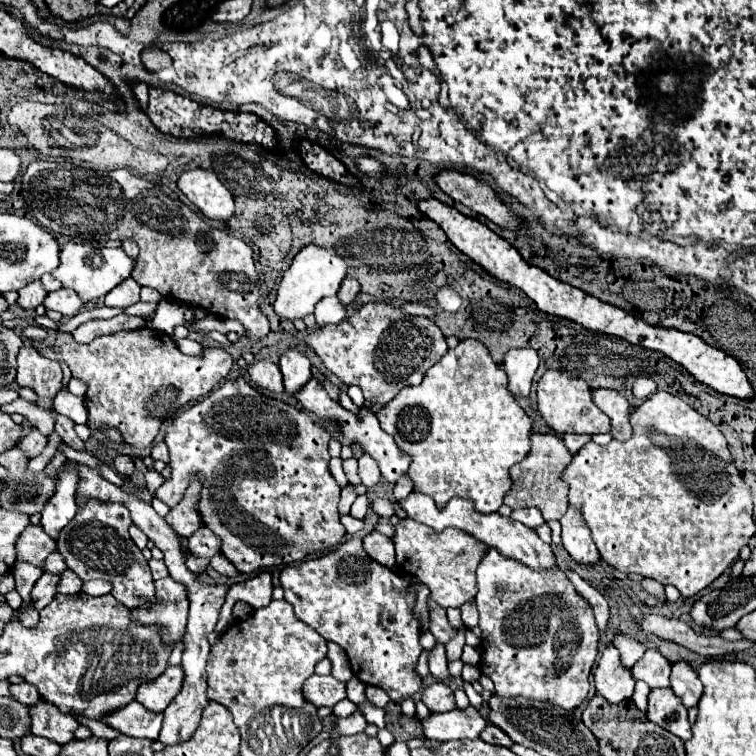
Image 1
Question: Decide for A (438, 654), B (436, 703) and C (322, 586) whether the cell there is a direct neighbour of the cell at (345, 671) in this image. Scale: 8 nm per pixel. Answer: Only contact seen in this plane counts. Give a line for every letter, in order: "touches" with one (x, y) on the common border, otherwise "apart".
A: apart
B: apart
C: touches (346, 655)

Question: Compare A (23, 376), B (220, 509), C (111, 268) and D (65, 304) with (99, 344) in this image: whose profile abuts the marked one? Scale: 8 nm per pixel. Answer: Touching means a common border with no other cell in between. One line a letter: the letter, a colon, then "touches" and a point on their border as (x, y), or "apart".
A: touches (46, 356)
B: touches (207, 395)
C: apart
D: apart

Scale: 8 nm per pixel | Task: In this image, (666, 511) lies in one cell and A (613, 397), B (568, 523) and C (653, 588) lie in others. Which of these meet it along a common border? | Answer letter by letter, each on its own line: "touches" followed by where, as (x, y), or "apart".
A: touches (631, 429)
B: touches (589, 528)
C: touches (654, 579)

